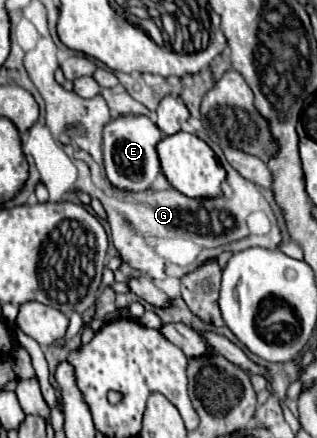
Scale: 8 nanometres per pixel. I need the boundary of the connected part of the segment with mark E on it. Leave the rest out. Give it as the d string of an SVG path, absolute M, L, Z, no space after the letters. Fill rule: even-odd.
M120 116L104 126L104 168L112 186L126 192L144 192L154 188L156 176L162 172L156 146L166 138L160 128L146 116Z

